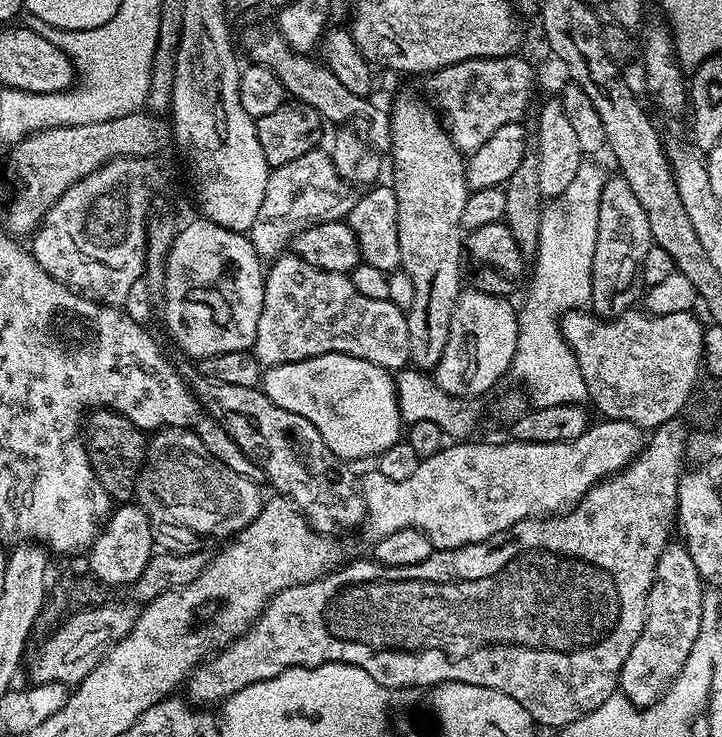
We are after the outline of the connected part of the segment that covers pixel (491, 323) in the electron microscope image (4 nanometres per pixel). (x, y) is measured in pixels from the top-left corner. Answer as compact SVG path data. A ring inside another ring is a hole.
M475 286L461 291L456 299L454 314L450 318L450 338L442 358L436 363L436 384L451 396L480 398L500 379L509 375L512 359L518 346L520 317L517 305L512 305L507 295L486 293Z

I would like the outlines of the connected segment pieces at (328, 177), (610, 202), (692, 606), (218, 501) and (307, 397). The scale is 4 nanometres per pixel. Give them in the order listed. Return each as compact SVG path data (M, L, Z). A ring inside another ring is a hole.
M313 150L286 162L281 168L269 171L266 182L266 198L258 218L254 218L250 239L261 261L271 262L291 245L297 232L325 224L331 220L344 220L356 205L357 193L343 180L327 151Z
M616 174L612 180L605 179L602 198L598 202L598 238L594 242L592 259L592 302L591 311L601 318L623 316L633 311L632 304L642 296L642 262L646 250L654 246L650 221L638 202L637 195L622 175Z
M680 542L669 543L658 562L656 580L648 592L648 617L644 629L620 671L619 691L635 708L648 708L659 700L686 666L694 638L698 638L698 626L702 626L705 591L698 566L694 566L694 558L690 558L687 548Z
M191 427L161 428L156 437L148 440L148 452L144 456L144 466L136 480L135 503L146 514L152 527L152 539L165 552L183 552L188 540L188 532L196 536L213 536L223 541L235 537L251 526L254 518L258 518L264 506L265 497L260 496L260 484L246 478L242 474L234 474L230 466L222 466L206 446L202 446L202 438Z
M335 352L274 366L263 373L262 390L274 406L282 406L282 410L302 414L302 418L314 422L318 434L322 434L326 446L334 450L339 460L376 458L402 440L393 373L374 362L366 362L366 358Z

